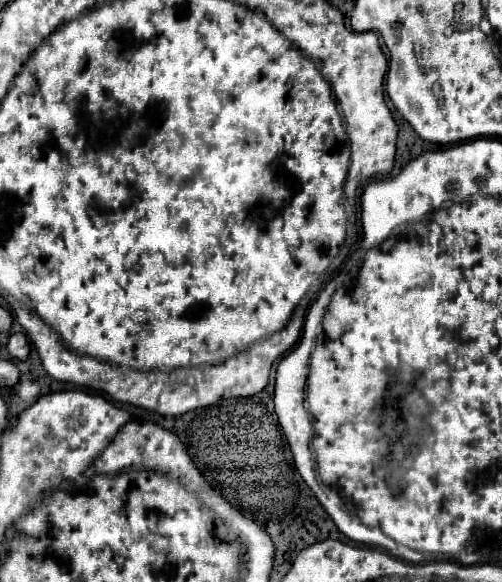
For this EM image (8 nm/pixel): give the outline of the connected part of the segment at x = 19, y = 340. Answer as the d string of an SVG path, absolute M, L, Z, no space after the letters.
M13 333L9 337L9 343L7 343L7 351L13 359L19 359L19 361L25 361L27 355L29 355L29 341L25 337L25 333Z

